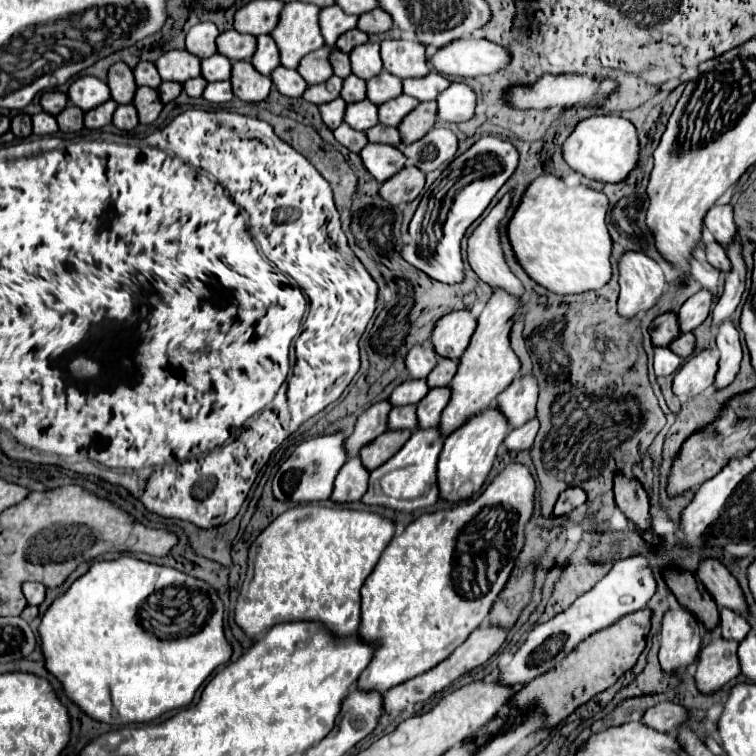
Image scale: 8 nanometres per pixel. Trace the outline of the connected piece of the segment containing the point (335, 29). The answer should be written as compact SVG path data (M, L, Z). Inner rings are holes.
M328 6L328 8L320 8L320 30L324 36L324 42L328 46L336 44L336 38L352 28L356 28L358 16L350 16L340 12L338 6Z

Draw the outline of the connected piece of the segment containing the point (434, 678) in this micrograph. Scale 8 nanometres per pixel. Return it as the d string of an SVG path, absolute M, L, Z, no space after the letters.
M480 626L480 628L476 628L476 630L468 636L468 640L466 640L462 646L458 646L458 648L456 648L446 660L442 660L438 666L434 666L432 670L428 670L428 672L424 672L424 674L420 674L420 676L408 680L408 682L404 682L404 684L400 684L400 686L390 688L390 690L386 692L386 696L384 696L382 712L384 712L384 714L400 714L400 712L402 712L404 708L408 708L410 704L426 702L430 696L434 696L434 694L442 692L444 688L448 688L448 686L450 686L456 678L460 678L462 674L466 674L466 672L474 670L476 666L484 664L484 662L502 646L504 638L506 638L506 632L504 632L504 630L498 630L498 628L492 628L492 626Z

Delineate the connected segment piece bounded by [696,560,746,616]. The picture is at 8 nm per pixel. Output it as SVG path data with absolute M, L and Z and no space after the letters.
M704 560L700 562L696 576L706 586L718 608L730 608L742 616L746 616L744 594L736 582L736 578L728 572L728 568L720 560Z

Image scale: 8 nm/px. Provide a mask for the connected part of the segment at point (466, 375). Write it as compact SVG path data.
M500 288L494 290L492 298L476 318L476 332L472 334L472 340L468 348L464 350L464 356L458 360L458 370L456 376L450 382L450 400L448 406L442 412L440 420L440 434L446 438L454 430L458 430L466 420L476 416L478 412L490 408L496 402L496 396L518 376L520 372L520 360L510 348L510 326L512 326L512 316L518 312L516 310L516 298L508 296Z

